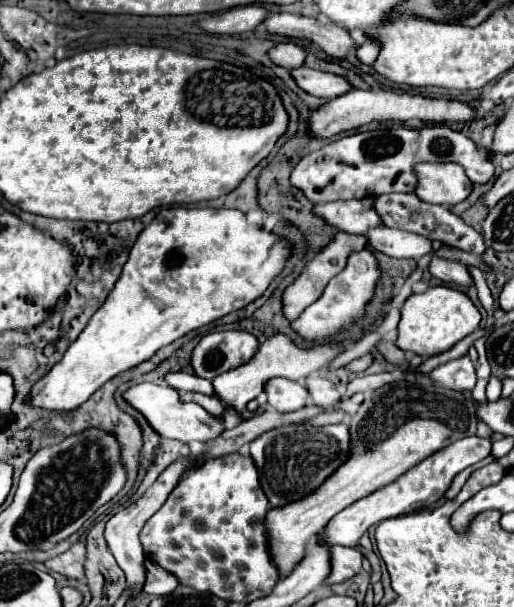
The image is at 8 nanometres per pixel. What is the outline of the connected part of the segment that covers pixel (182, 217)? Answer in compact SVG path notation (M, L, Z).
M165 208L137 238L119 280L103 306L93 314L85 330L67 348L63 358L33 386L29 402L47 410L75 410L113 376L149 360L159 348L201 328L229 312L245 308L263 296L293 256L293 242L249 224L241 210L227 208Z

